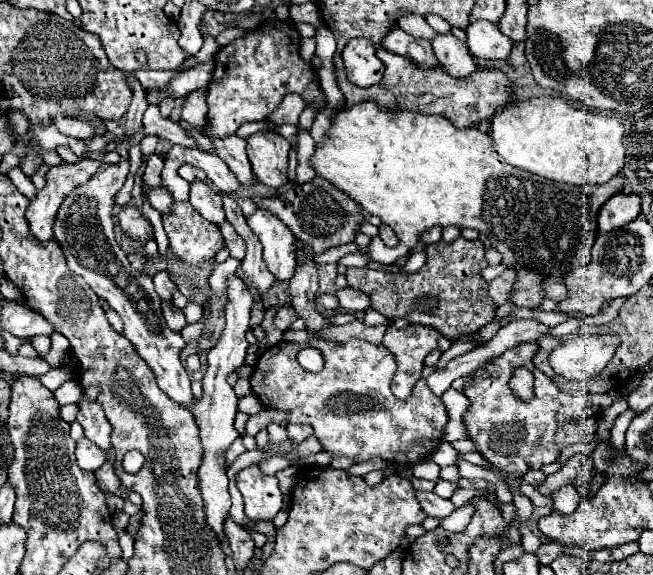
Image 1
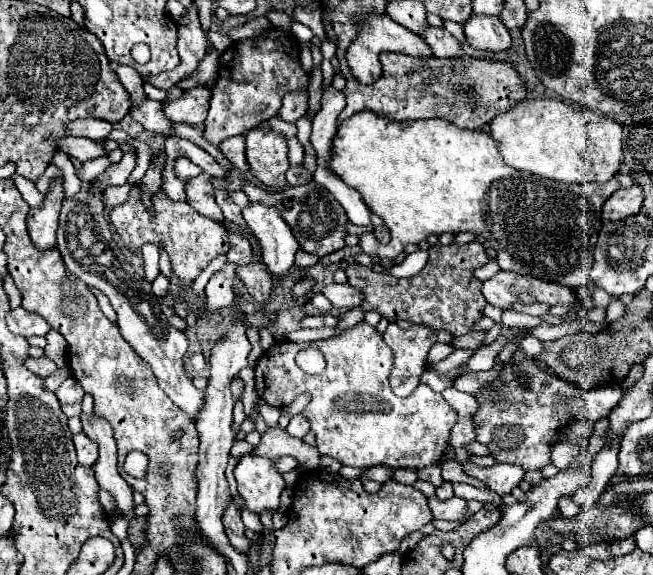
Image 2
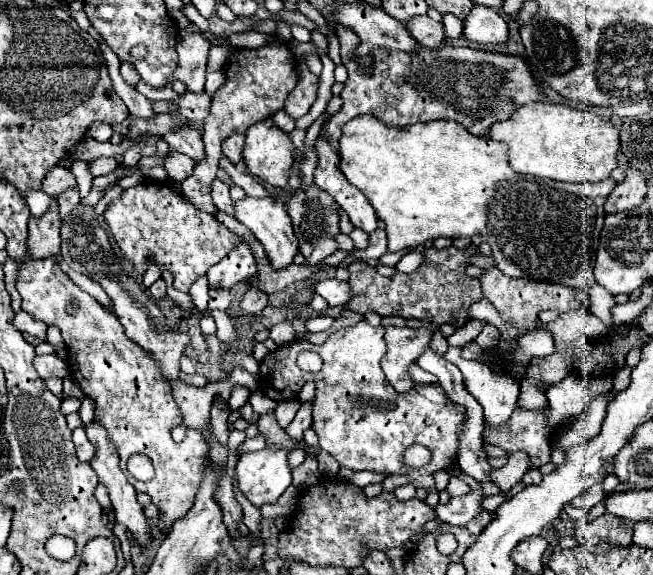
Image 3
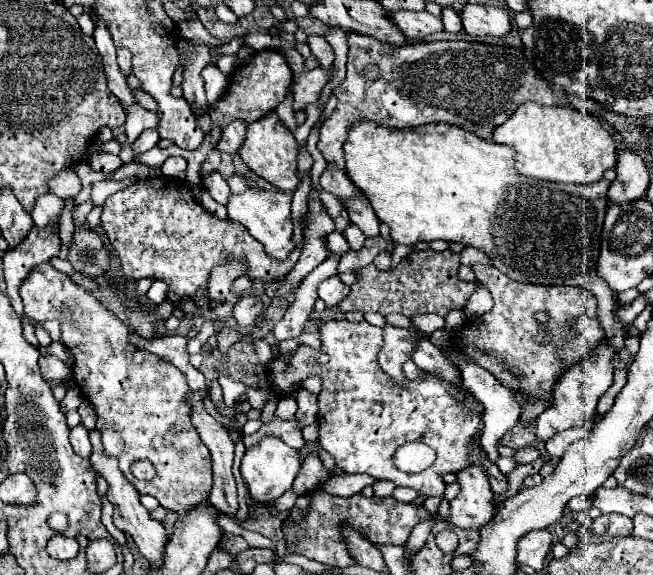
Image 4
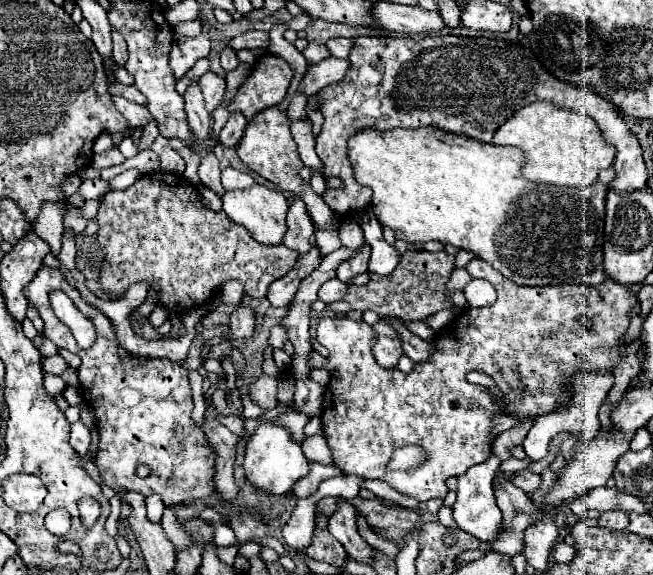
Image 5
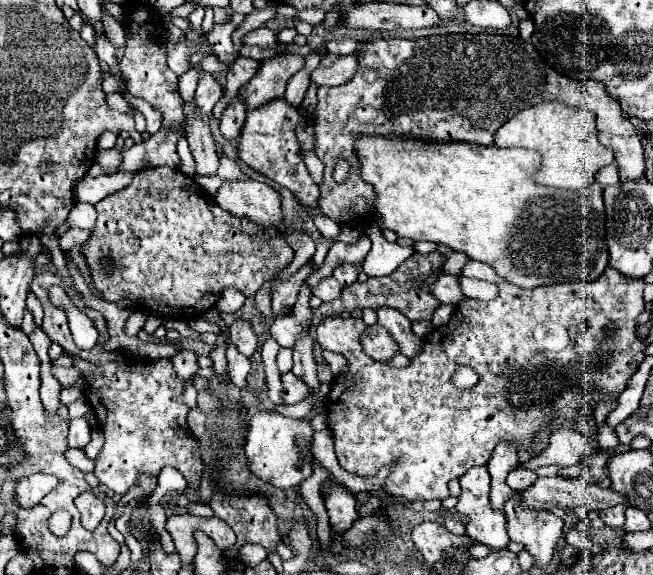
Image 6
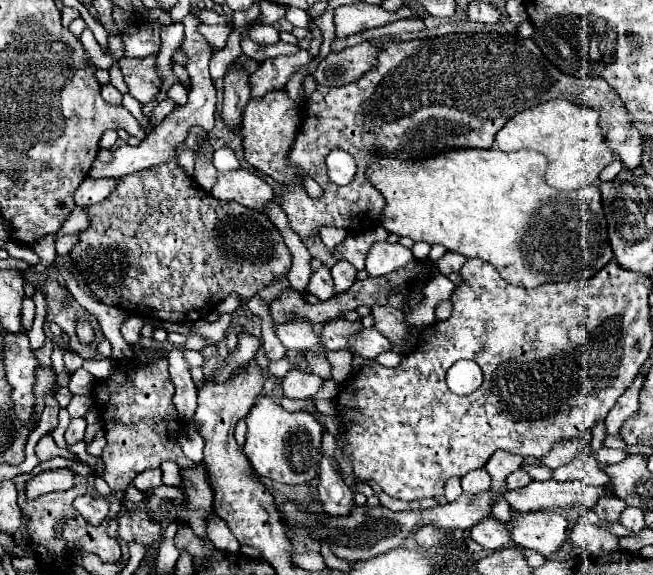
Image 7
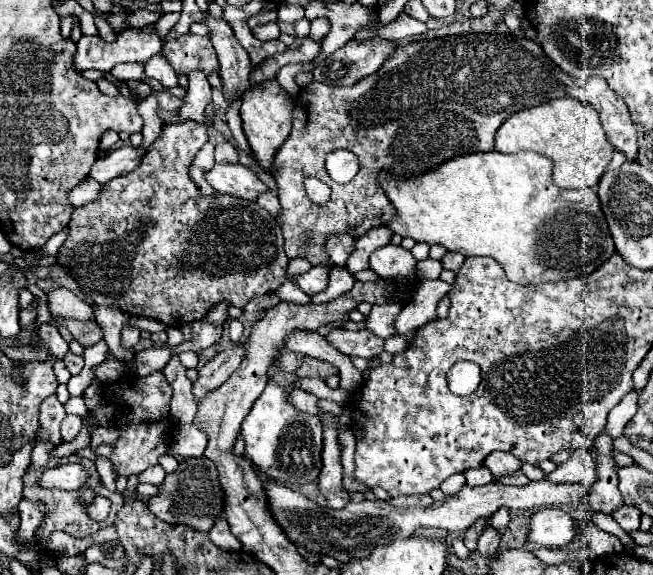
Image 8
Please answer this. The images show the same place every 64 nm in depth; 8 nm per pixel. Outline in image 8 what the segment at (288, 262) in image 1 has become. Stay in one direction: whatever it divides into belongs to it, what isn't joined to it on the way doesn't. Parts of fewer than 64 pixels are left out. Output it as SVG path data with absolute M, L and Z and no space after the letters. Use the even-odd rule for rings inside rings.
M216 164L206 174L206 180L216 194L230 194L242 200L258 200L258 196L268 190L266 184L242 164Z

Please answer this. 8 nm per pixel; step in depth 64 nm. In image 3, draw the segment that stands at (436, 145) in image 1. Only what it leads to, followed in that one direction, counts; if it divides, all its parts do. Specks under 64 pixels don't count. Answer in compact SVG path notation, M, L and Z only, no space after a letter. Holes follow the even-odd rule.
M370 114L358 116L342 128L338 168L352 186L362 190L376 216L384 220L388 232L388 252L420 246L426 240L440 236L480 236L486 244L490 244L496 268L500 272L512 278L580 288L592 300L590 312L598 316L608 328L612 328L610 308L616 304L616 300L610 292L606 292L606 288L598 286L592 274L594 252L598 250L598 236L606 216L602 206L606 196L616 186L612 178L596 184L568 184L536 178L530 174L518 174L508 166L506 144L486 136L474 136L452 120L434 120L406 128L394 128ZM355 228L350 234L350 238L352 238L354 242L354 249L365 249L369 244L369 234L364 232L361 229Z

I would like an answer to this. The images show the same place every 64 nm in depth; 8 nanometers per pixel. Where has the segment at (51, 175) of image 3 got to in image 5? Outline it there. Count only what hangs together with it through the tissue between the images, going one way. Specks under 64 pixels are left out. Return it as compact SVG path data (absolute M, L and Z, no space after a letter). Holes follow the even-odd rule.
M78 174L68 176L68 178L60 184L60 192L62 192L62 196L64 196L64 198L68 198L68 196L76 194L76 192L78 192L78 188L80 188L80 184L82 184L82 180L80 180L80 176L78 176Z

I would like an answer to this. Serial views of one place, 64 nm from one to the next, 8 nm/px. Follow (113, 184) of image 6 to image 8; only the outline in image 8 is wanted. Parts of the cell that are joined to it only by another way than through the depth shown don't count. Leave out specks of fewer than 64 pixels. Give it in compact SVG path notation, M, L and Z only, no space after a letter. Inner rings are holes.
M86 178L82 184L78 184L78 188L74 188L74 192L70 192L70 202L74 206L82 206L82 204L94 202L94 200L98 200L100 190L102 190L102 184L98 184L96 180Z

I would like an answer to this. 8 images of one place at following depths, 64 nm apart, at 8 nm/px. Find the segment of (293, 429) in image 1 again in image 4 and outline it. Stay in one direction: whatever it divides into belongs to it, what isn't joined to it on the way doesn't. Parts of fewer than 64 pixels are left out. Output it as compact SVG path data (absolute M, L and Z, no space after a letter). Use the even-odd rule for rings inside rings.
M298 390L298 392L294 392L294 398L298 400L298 412L296 412L296 418L298 418L298 428L302 430L304 426L316 422L318 400L316 400L316 396L308 394L306 390Z

